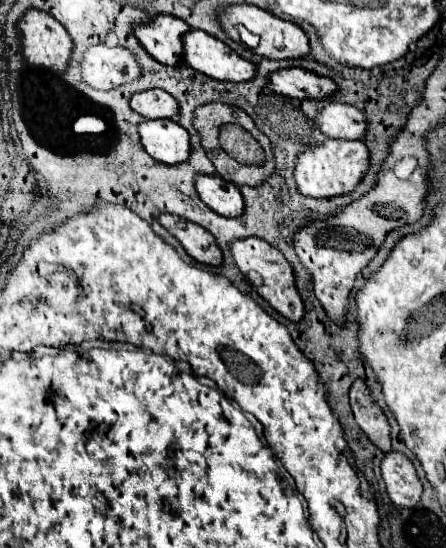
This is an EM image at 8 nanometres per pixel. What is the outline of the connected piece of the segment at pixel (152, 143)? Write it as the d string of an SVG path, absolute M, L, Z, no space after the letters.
M143 119L139 137L143 149L161 163L173 165L189 157L189 133L171 119Z

